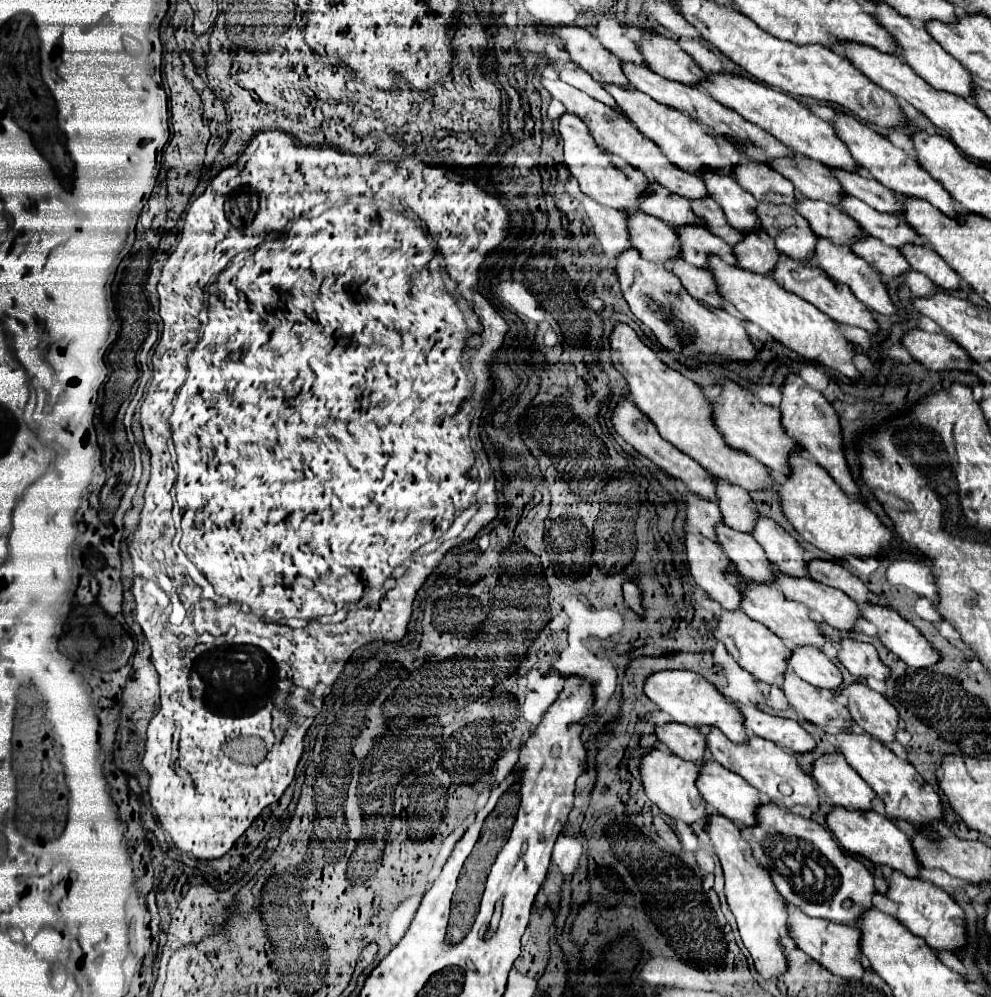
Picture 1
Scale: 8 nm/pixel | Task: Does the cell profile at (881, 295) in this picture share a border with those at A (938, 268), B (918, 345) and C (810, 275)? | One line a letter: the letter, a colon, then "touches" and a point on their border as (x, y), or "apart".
A: apart
B: apart
C: touches (842, 284)

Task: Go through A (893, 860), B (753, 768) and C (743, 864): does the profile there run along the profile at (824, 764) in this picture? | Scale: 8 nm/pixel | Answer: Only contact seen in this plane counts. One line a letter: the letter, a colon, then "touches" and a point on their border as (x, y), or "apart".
A: touches (853, 809)
B: touches (815, 782)
C: apart

